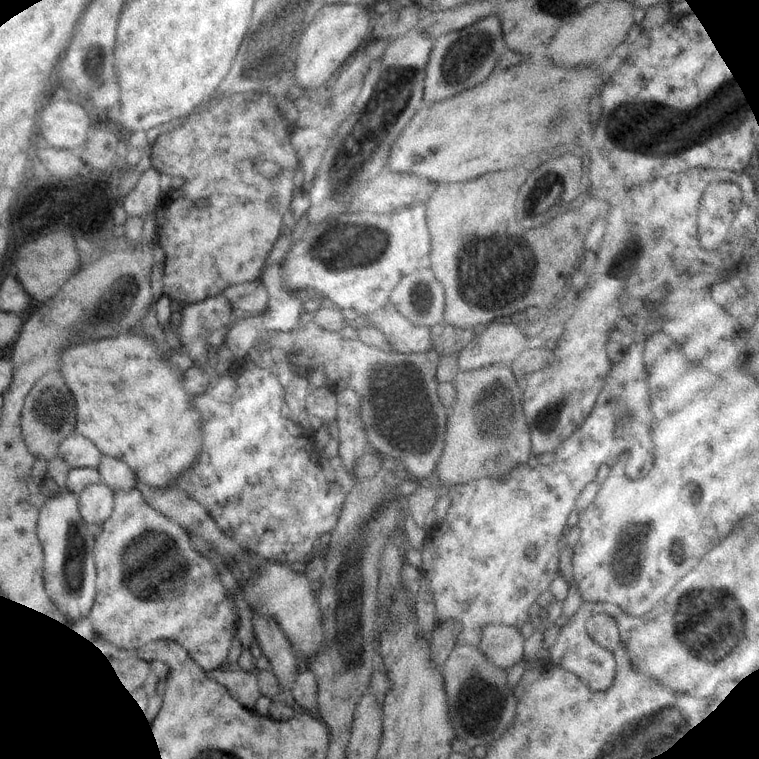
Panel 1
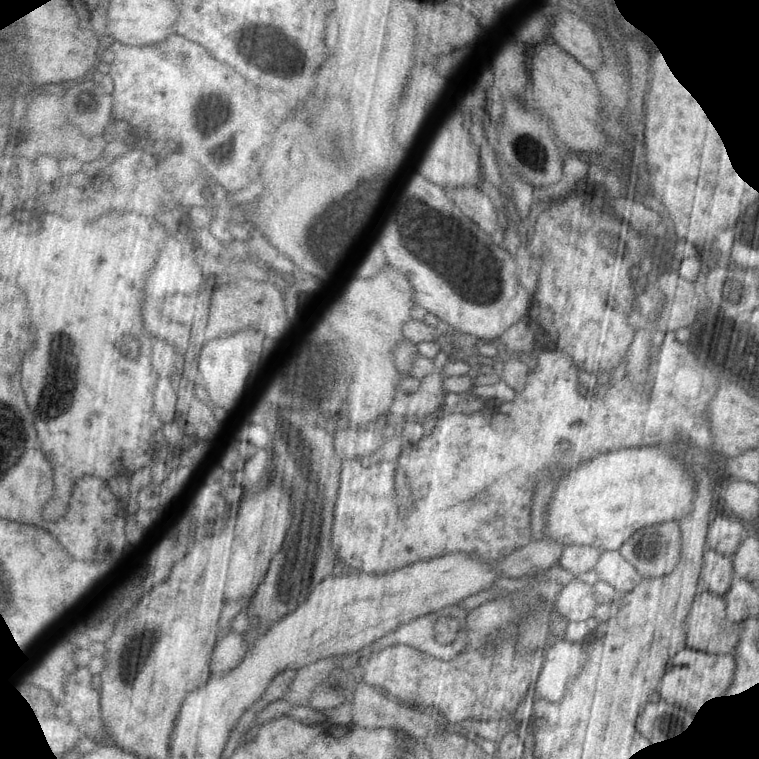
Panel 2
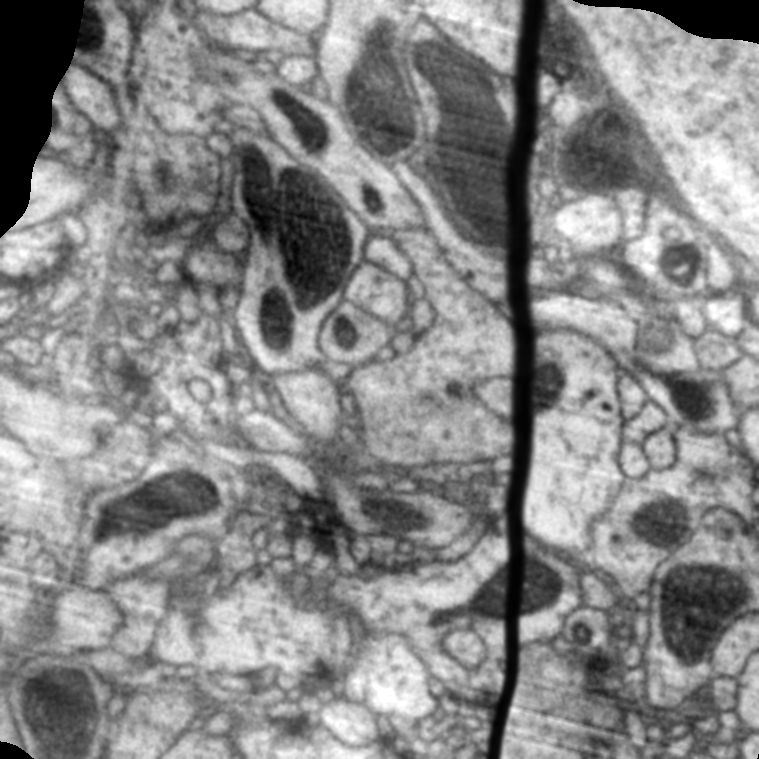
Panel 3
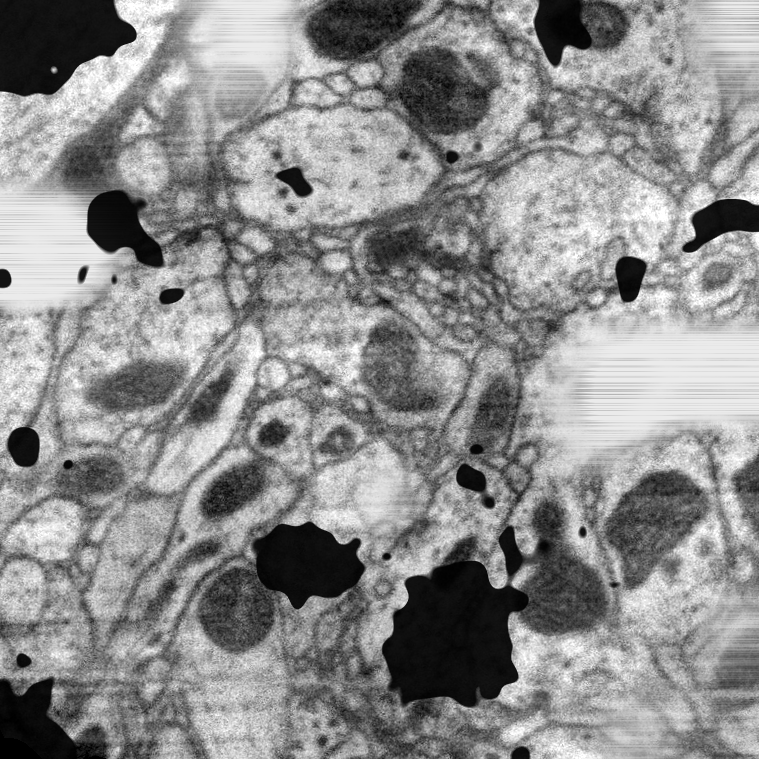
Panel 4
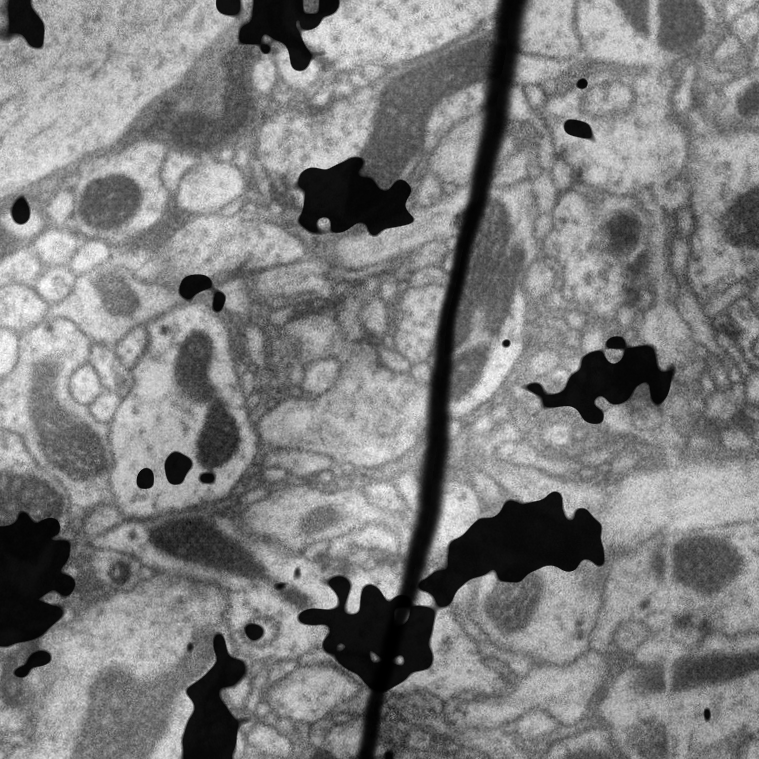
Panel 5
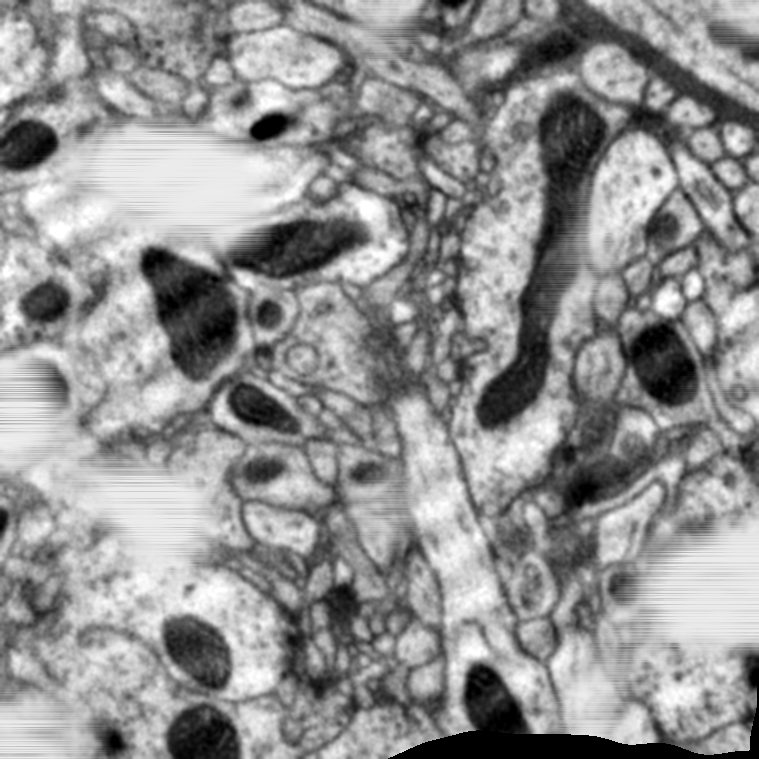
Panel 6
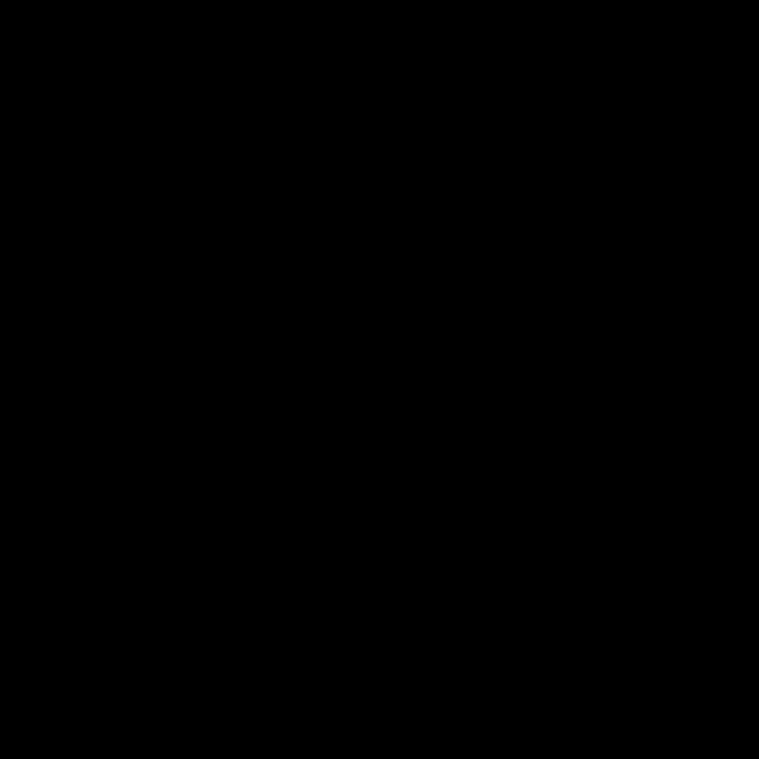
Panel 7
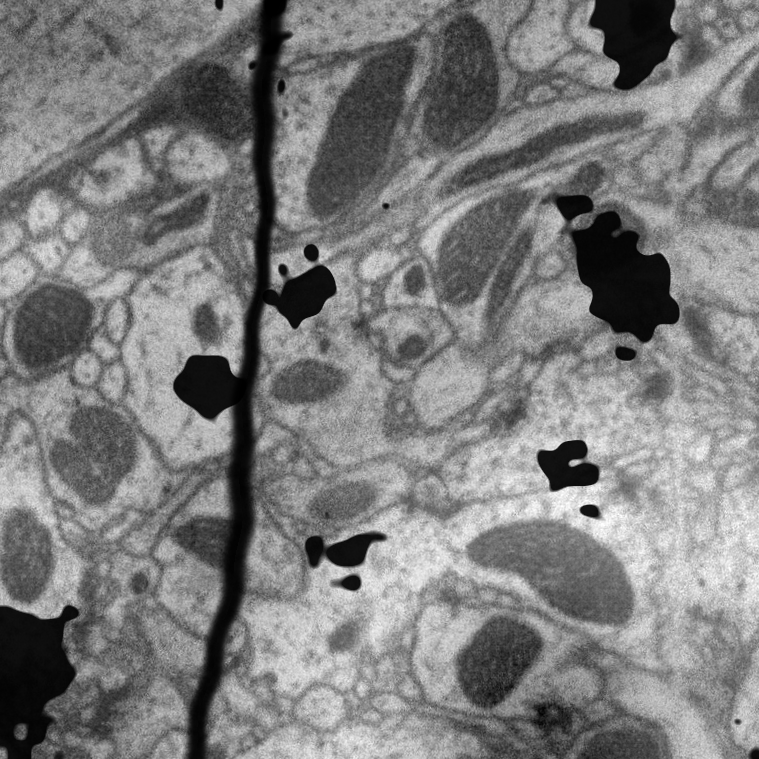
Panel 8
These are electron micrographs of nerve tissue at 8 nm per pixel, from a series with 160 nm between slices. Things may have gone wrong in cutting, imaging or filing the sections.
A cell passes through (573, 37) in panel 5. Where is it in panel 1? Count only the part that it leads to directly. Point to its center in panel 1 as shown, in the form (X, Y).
(334, 34)

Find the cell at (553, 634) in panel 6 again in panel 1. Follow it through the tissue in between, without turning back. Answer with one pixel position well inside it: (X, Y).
(360, 748)

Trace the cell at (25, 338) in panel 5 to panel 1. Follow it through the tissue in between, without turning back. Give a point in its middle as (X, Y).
(152, 584)

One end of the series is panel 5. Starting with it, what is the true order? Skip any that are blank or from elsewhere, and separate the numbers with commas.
5, 3, 8, 4, 1, 2, 6

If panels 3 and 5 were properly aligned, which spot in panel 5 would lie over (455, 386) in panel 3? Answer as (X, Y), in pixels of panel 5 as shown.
(350, 376)

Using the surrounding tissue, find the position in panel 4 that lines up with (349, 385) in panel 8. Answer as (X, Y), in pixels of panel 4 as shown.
(388, 373)

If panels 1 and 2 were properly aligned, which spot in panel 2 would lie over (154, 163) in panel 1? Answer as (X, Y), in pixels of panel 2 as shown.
(670, 284)

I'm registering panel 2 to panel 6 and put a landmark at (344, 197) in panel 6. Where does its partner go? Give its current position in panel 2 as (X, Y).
(503, 243)

